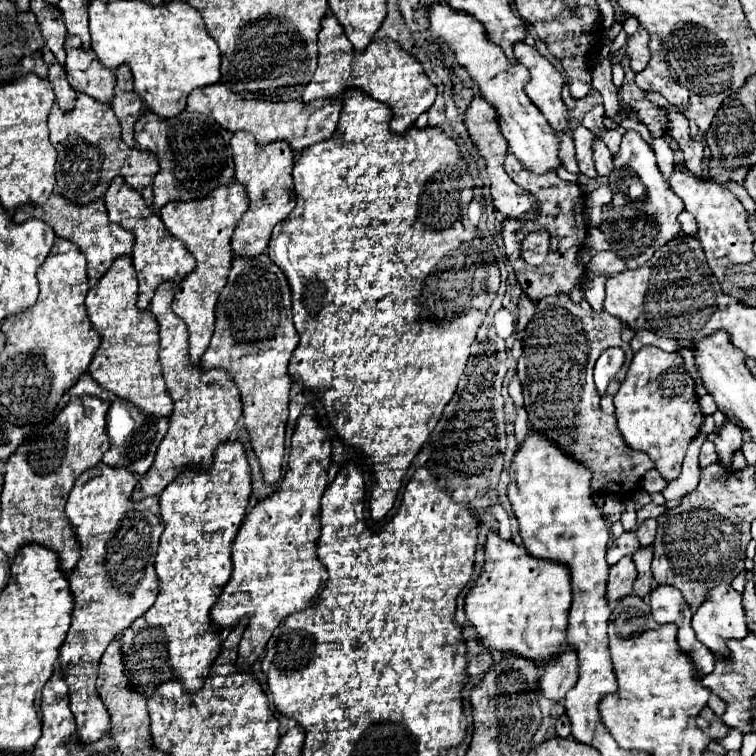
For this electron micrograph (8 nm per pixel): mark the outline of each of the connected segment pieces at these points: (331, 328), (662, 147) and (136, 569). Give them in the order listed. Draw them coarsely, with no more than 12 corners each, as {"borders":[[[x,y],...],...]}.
{"borders":[[[344,92],[268,256],[385,518],[500,286],[442,128]],[[664,138],[654,140],[658,168],[666,182],[674,170],[674,152]],[[100,462],[66,514],[82,556],[60,662],[84,744],[110,714],[104,648],[160,592],[158,496]]]}

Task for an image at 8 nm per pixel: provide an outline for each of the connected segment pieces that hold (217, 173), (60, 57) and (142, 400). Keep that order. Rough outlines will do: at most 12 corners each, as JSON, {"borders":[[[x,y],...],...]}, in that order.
{"borders":[[[212,116],[134,126],[154,152],[154,212],[234,180],[230,132]],[[40,14],[40,24],[46,44],[56,60],[64,64],[64,20]],[[130,254],[86,296],[102,336],[88,372],[144,414],[170,416],[158,320]]]}

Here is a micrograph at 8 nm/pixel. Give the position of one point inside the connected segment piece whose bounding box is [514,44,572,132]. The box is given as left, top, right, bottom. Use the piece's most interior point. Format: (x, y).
(545, 85)

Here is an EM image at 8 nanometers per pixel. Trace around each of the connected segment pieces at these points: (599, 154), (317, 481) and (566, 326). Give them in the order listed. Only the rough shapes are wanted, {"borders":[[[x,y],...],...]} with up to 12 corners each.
{"borders":[[[594,140],[594,162],[600,176],[614,170],[612,154],[602,140]],[[304,408],[280,486],[244,518],[220,628],[238,666],[312,606],[332,442]],[[546,296],[518,378],[530,430],[632,494],[654,468],[602,412],[594,364],[624,350],[620,320]]]}

